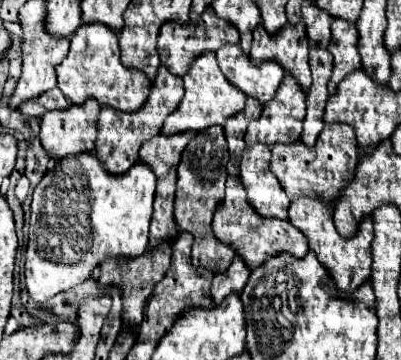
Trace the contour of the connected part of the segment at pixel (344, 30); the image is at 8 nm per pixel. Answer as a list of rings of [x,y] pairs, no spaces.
[[[335,17],[331,21],[331,43],[327,47],[333,55],[333,75],[329,81],[329,91],[333,91],[333,83],[343,79],[353,67],[361,67],[359,55],[359,31],[353,21],[345,21]]]

